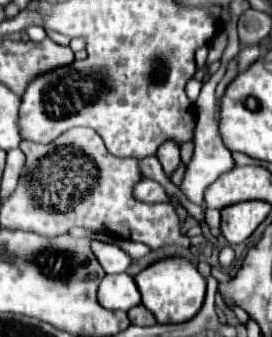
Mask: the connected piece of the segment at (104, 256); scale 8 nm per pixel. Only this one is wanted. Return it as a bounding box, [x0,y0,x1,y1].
[94,243,132,273]

